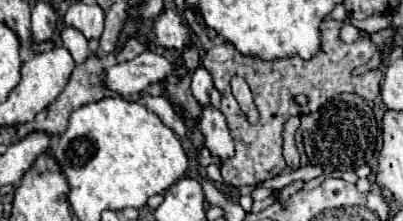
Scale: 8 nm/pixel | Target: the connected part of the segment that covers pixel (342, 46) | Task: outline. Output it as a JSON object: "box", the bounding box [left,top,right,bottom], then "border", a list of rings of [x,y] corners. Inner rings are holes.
{"box":[203,19,379,187],"border":[[[325,19],[321,23],[321,51],[315,55],[311,61],[303,61],[301,57],[289,57],[289,59],[275,59],[275,61],[261,61],[261,59],[251,59],[241,55],[235,47],[229,43],[219,41],[213,49],[207,51],[203,59],[203,67],[209,69],[213,83],[217,91],[223,95],[221,97],[221,113],[227,119],[231,137],[235,141],[235,157],[227,159],[221,165],[221,175],[225,183],[231,183],[235,187],[243,185],[259,185],[267,179],[273,179],[283,173],[285,169],[285,159],[283,159],[283,125],[289,117],[293,115],[309,114],[313,109],[319,109],[325,105],[327,99],[333,99],[341,93],[357,93],[365,101],[373,101],[379,95],[379,83],[359,83],[359,89],[355,89],[353,79],[353,69],[359,65],[365,65],[379,49],[373,41],[357,41],[357,43],[343,43],[339,37],[339,21]],[[239,75],[243,77],[253,93],[255,107],[259,111],[259,121],[251,125],[247,121],[247,115],[241,111],[237,105],[233,93],[231,93],[231,77]],[[305,93],[309,97],[307,107],[302,107],[297,113],[297,105],[293,103],[293,95]]]}

